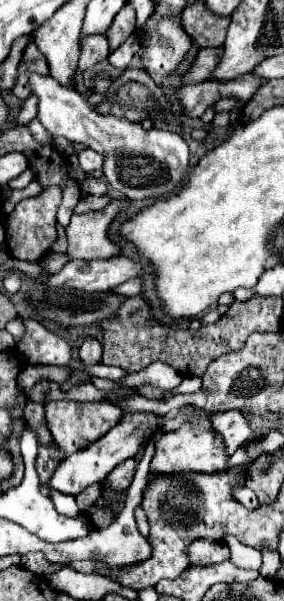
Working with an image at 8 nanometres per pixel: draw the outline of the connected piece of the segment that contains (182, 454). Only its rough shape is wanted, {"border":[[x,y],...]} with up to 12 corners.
{"border":[[194,429],[156,441],[148,481],[156,475],[222,471],[220,433]]}

